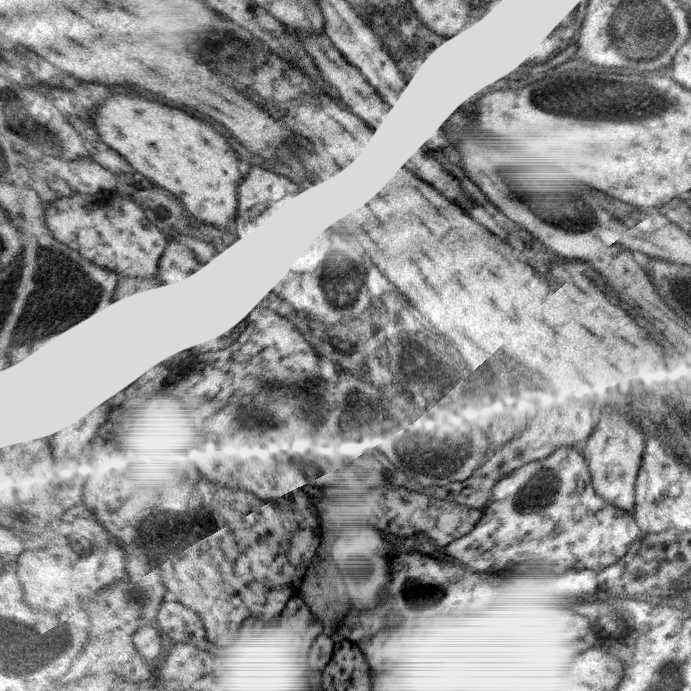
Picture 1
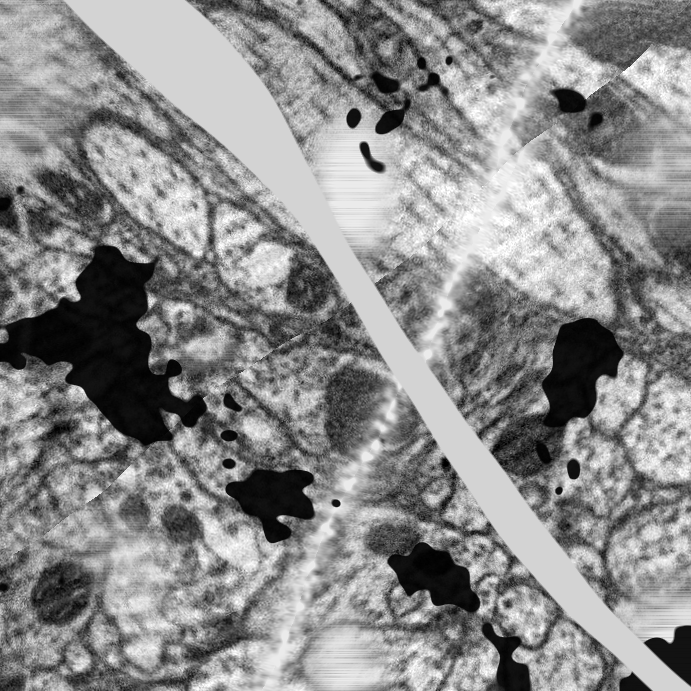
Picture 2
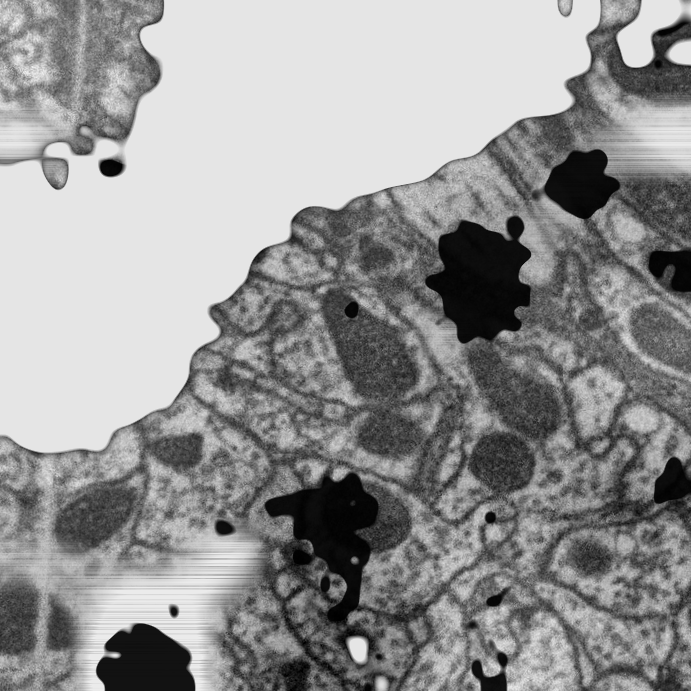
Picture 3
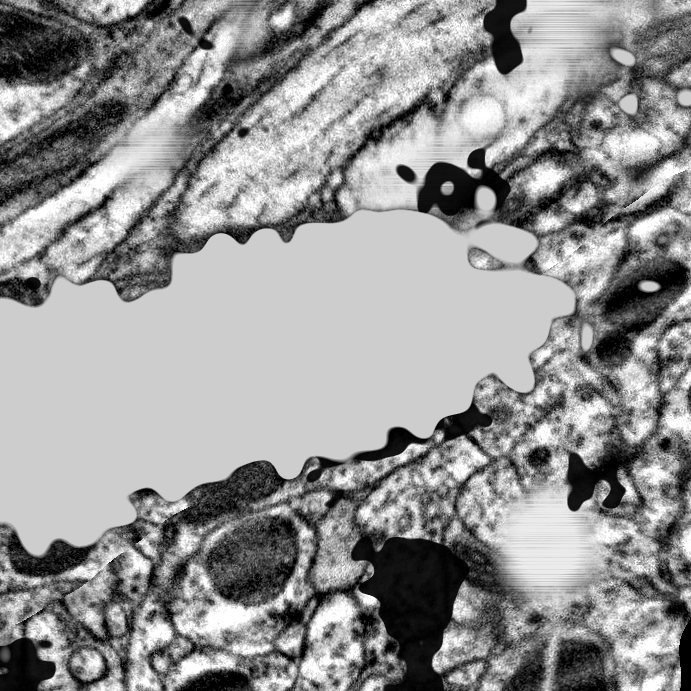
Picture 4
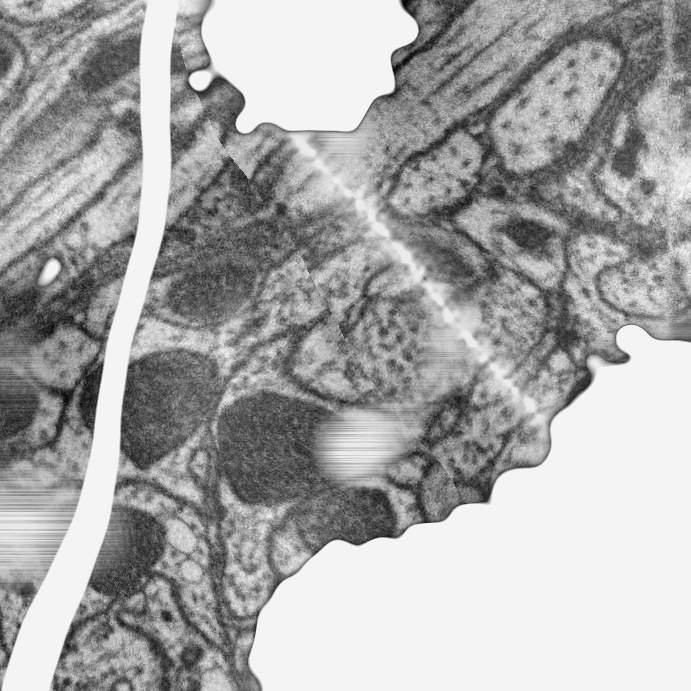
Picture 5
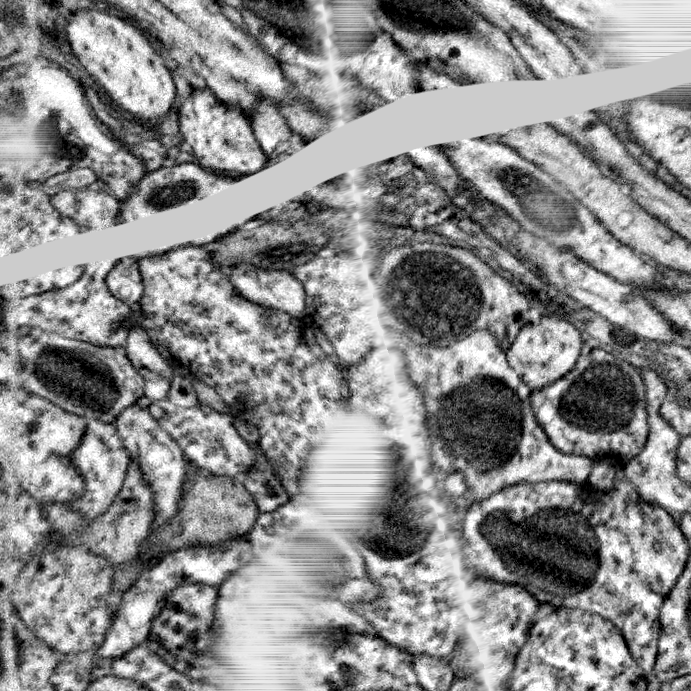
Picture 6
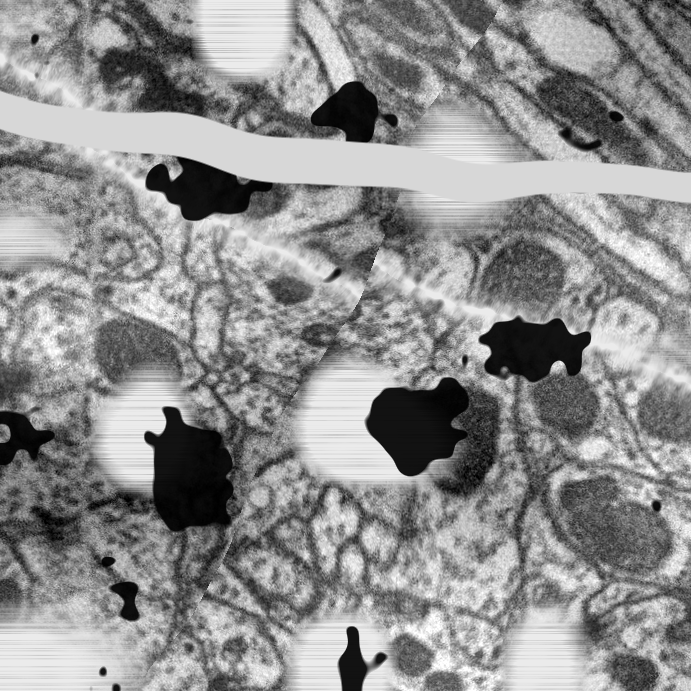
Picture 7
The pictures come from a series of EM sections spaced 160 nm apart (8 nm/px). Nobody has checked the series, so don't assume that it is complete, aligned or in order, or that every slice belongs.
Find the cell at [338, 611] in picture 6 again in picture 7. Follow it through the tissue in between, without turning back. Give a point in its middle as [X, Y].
[376, 540]

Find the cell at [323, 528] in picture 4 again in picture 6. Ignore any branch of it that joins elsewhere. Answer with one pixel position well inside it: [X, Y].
[220, 507]

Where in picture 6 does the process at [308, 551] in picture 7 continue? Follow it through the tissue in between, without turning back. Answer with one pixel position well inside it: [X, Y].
[183, 634]

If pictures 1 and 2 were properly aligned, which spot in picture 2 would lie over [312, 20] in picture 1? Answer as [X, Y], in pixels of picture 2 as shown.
[337, 22]

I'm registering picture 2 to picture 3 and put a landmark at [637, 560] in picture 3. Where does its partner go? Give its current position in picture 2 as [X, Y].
[673, 537]

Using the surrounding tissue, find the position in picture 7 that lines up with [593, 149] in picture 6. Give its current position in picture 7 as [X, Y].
[676, 90]

